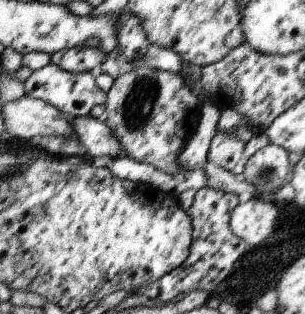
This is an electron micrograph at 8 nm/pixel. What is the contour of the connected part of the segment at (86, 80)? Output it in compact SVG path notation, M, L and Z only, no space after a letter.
M50 63L43 69L31 72L25 82L25 93L29 97L40 99L56 107L59 111L66 113L70 119L91 116L92 109L104 105L107 101L107 93L98 88L95 79L95 71L71 73Z

